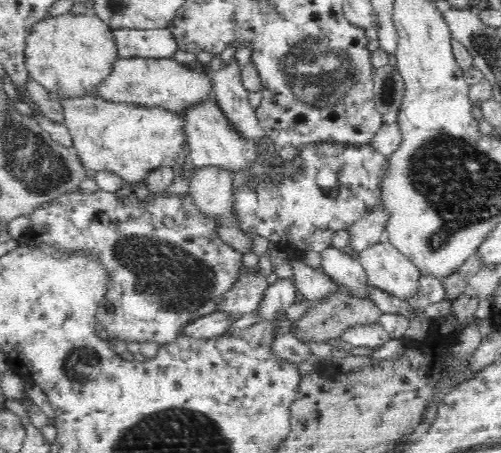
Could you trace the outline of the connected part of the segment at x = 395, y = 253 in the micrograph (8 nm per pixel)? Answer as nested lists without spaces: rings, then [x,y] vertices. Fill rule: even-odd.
[[[390,241],[367,246],[357,259],[372,285],[402,299],[416,291],[421,273]]]

